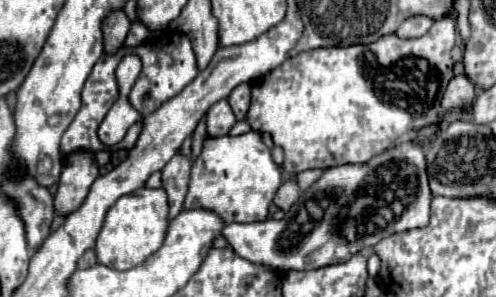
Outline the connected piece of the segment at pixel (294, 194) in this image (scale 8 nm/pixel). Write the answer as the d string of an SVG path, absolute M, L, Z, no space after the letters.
M291 178L291 180L287 180L287 182L283 182L283 184L279 186L273 202L277 204L277 208L281 208L281 210L287 212L287 210L295 204L295 200L299 198L299 194L301 194L301 190L299 190L299 186L297 186L297 180Z

